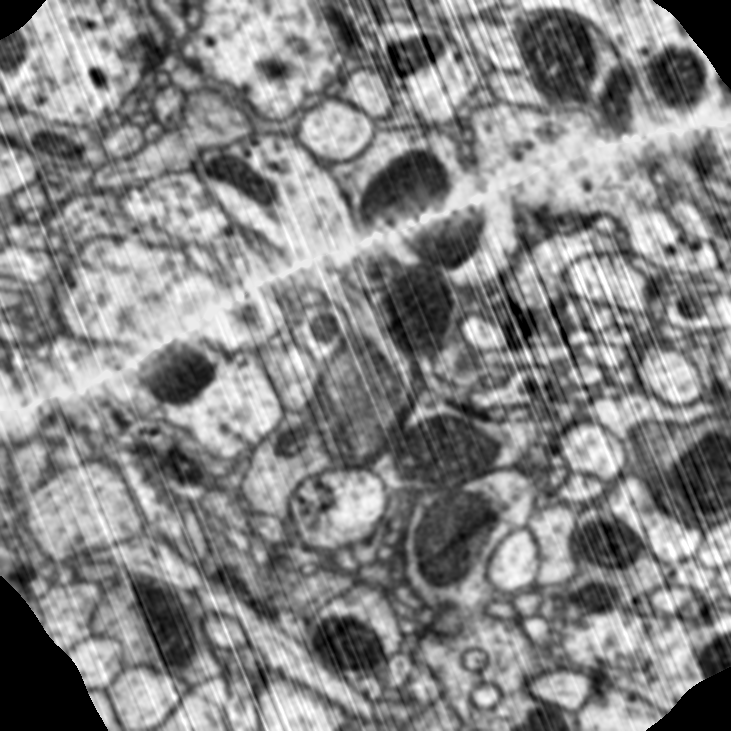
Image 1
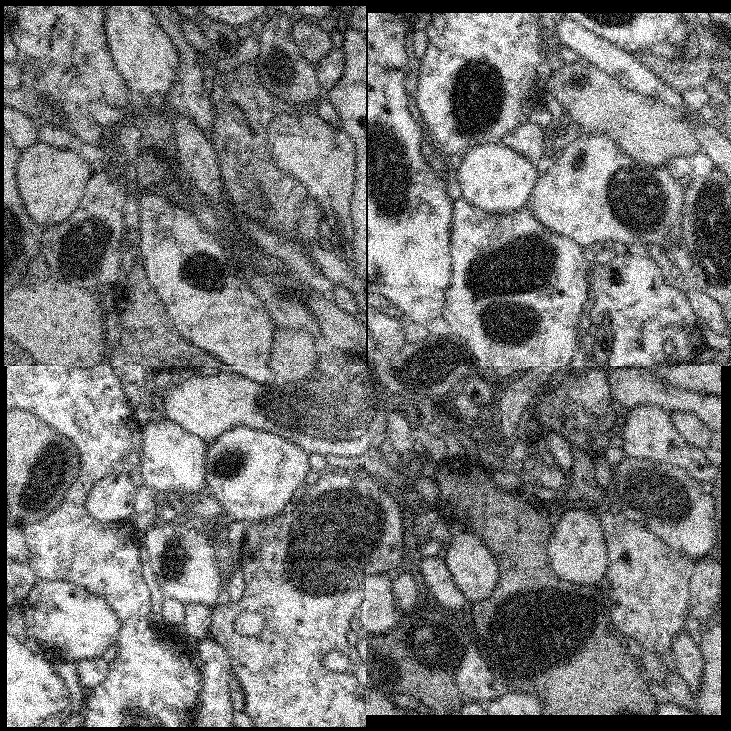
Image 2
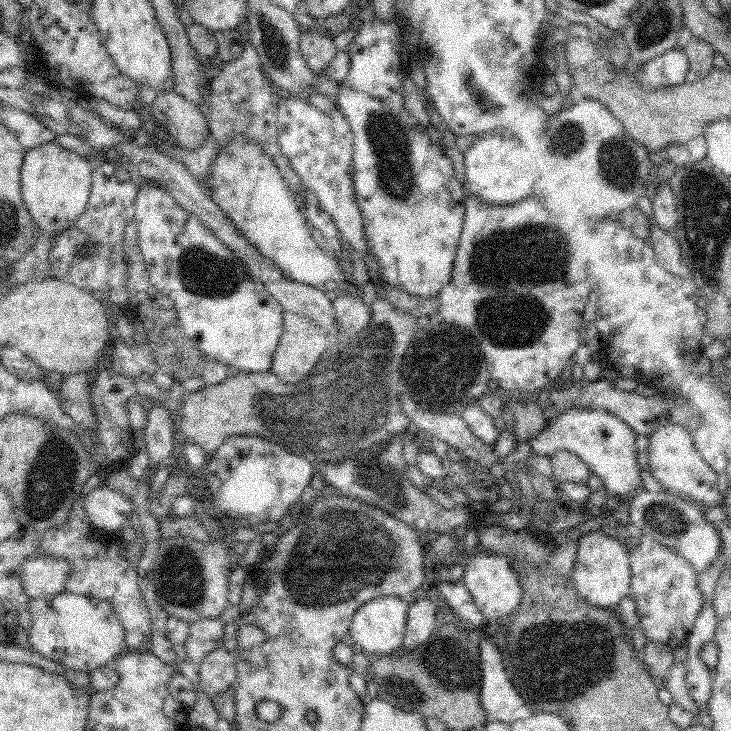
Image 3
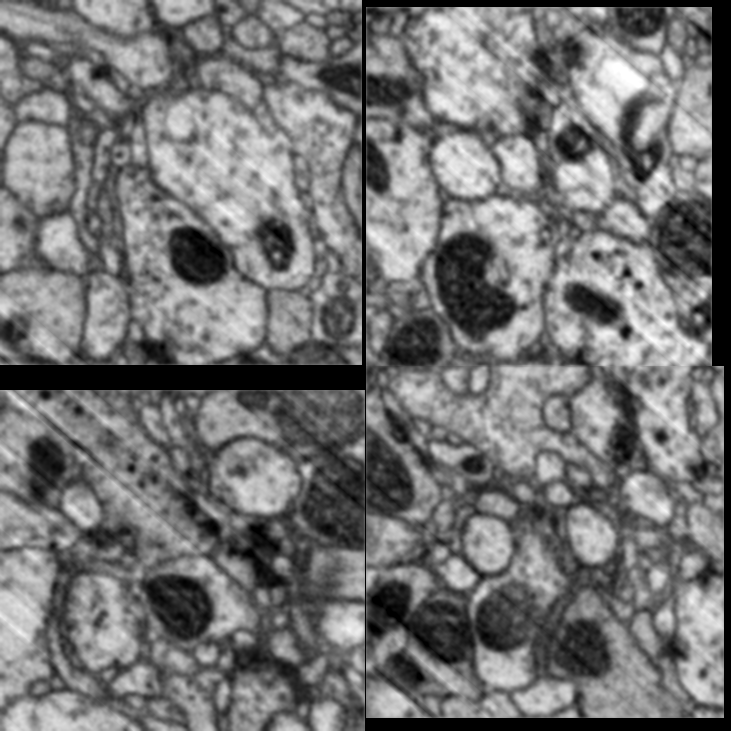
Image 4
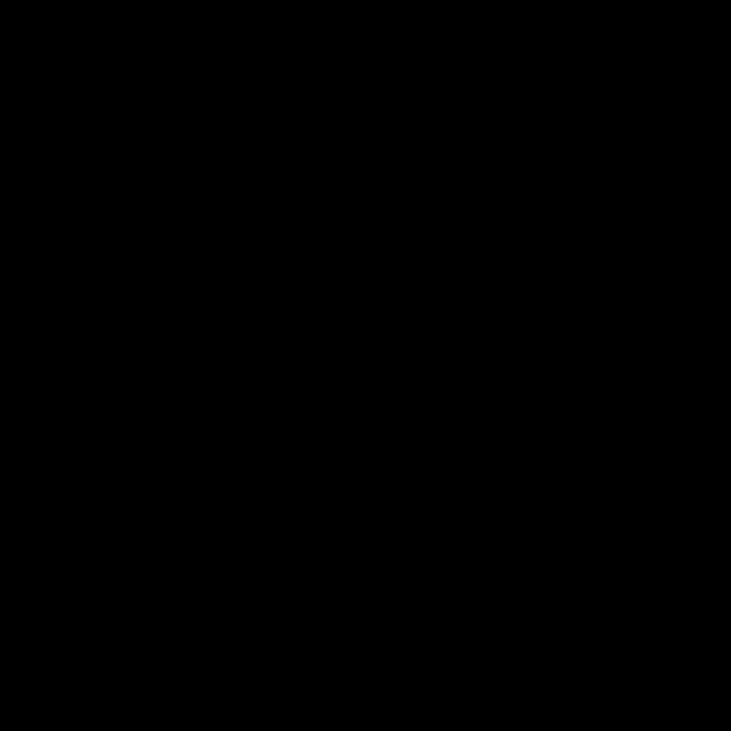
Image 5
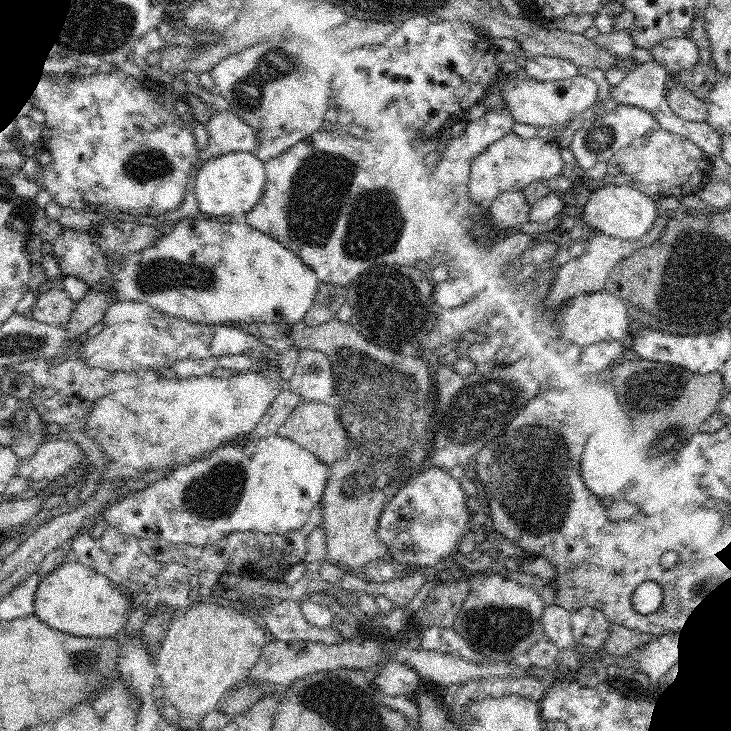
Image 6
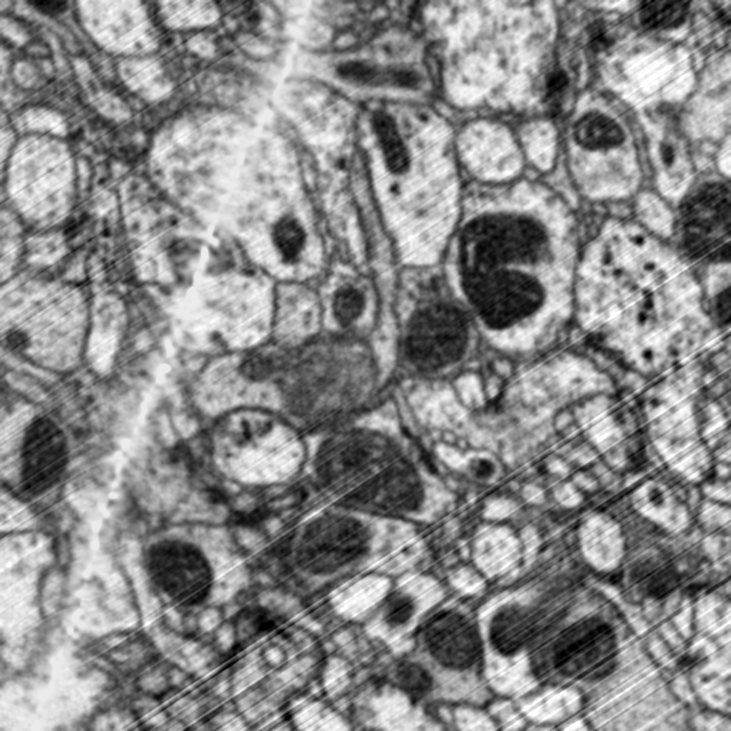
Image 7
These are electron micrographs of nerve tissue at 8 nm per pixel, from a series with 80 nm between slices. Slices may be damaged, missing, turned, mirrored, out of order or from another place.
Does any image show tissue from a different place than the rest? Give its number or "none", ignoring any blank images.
none

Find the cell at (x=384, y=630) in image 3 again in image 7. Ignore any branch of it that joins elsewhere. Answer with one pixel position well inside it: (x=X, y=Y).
(x=356, y=599)

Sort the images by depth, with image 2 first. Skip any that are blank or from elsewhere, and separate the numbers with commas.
2, 3, 6, 1, 7, 4

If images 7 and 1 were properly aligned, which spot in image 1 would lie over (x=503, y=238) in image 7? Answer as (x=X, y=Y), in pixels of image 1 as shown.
(x=397, y=195)

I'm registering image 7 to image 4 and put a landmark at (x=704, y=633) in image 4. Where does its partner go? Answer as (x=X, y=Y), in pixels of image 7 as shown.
(x=714, y=638)

